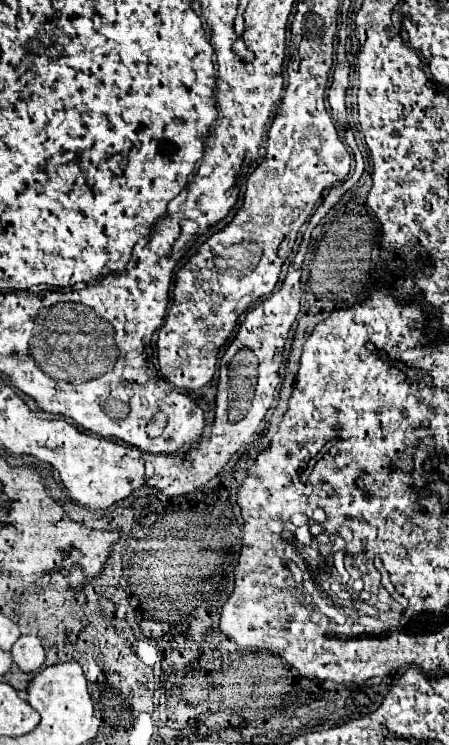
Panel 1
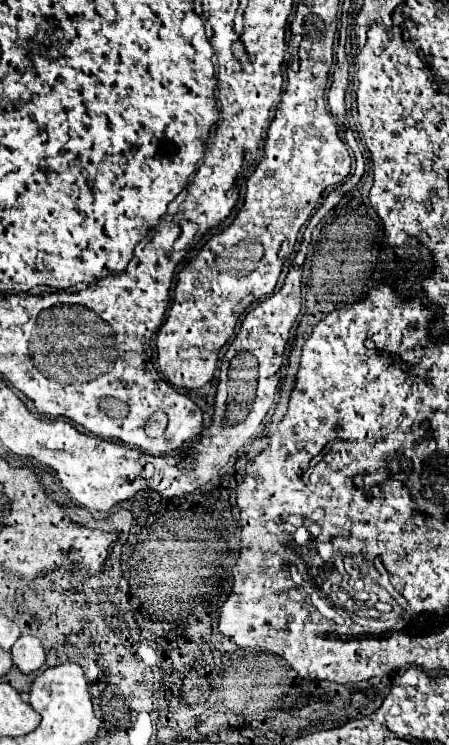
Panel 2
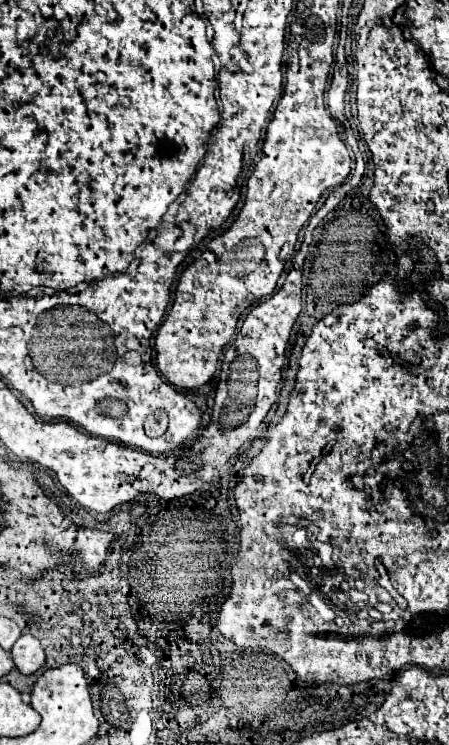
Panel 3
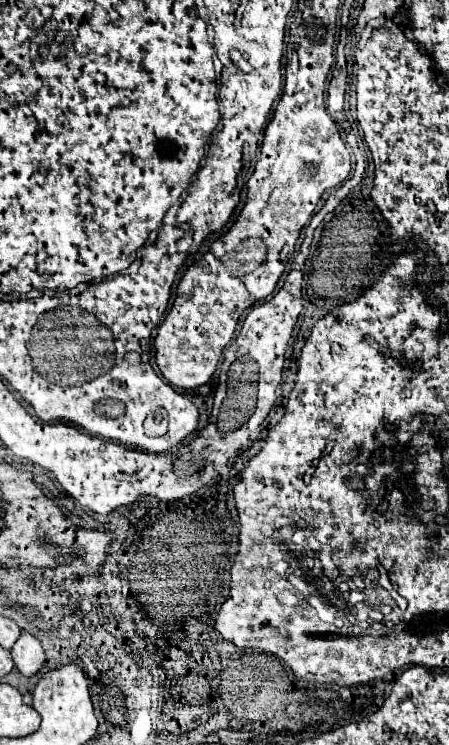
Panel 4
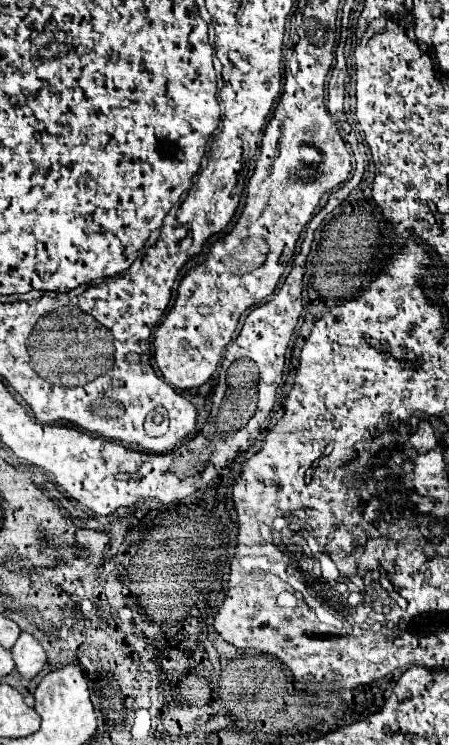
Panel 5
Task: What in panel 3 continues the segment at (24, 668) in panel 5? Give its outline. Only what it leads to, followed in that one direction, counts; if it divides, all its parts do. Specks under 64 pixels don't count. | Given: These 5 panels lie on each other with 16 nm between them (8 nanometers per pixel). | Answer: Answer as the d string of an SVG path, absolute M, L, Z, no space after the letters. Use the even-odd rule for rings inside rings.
M22 634L16 644L12 646L12 658L16 668L22 674L34 674L44 666L44 648L40 646L40 640L30 636L30 634Z

